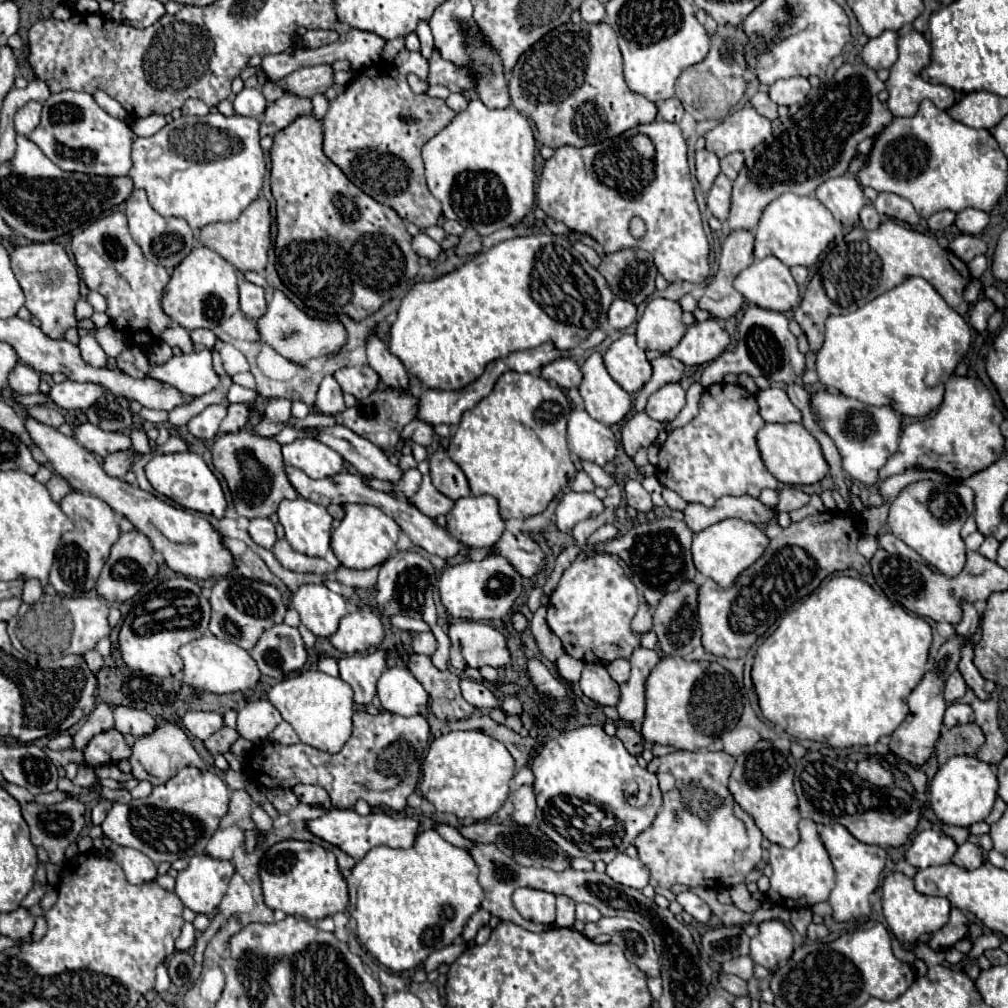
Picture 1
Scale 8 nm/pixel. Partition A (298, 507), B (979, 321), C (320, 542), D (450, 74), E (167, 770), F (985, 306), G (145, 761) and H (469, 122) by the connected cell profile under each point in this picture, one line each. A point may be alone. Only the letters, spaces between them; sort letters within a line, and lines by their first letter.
A C
B F
D
E G
H

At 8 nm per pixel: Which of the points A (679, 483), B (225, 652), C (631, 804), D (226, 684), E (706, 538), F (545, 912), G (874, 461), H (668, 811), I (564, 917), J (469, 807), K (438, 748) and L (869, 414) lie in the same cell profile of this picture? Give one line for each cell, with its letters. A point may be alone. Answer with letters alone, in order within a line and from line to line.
A
B D
C
E
F
G L
H
I
J K

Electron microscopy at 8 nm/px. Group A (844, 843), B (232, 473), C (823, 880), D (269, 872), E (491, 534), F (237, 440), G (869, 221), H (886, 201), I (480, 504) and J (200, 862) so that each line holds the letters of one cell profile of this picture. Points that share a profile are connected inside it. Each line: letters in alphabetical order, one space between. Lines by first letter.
A
B F
C
D
E I
G
H
J

